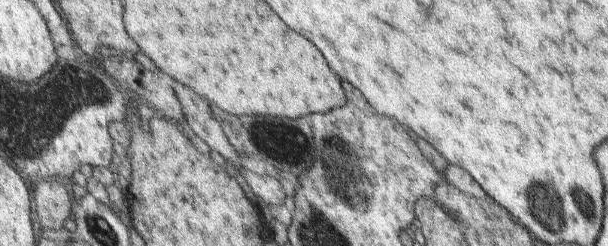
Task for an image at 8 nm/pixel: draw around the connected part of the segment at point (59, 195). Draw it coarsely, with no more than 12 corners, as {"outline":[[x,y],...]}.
{"outline":[[40,180],[35,214],[42,228],[61,230],[74,203],[65,182]]}

